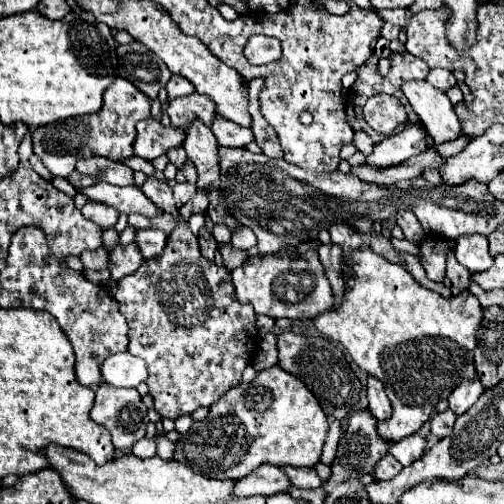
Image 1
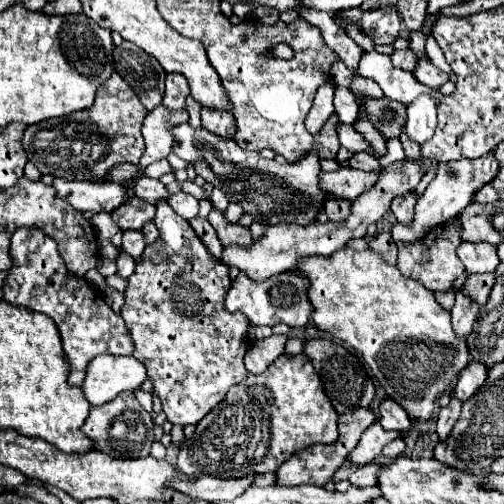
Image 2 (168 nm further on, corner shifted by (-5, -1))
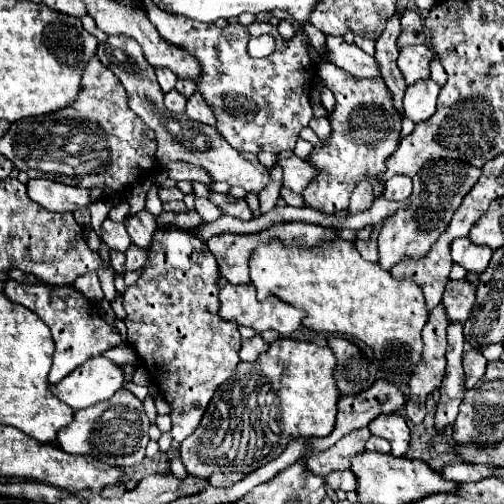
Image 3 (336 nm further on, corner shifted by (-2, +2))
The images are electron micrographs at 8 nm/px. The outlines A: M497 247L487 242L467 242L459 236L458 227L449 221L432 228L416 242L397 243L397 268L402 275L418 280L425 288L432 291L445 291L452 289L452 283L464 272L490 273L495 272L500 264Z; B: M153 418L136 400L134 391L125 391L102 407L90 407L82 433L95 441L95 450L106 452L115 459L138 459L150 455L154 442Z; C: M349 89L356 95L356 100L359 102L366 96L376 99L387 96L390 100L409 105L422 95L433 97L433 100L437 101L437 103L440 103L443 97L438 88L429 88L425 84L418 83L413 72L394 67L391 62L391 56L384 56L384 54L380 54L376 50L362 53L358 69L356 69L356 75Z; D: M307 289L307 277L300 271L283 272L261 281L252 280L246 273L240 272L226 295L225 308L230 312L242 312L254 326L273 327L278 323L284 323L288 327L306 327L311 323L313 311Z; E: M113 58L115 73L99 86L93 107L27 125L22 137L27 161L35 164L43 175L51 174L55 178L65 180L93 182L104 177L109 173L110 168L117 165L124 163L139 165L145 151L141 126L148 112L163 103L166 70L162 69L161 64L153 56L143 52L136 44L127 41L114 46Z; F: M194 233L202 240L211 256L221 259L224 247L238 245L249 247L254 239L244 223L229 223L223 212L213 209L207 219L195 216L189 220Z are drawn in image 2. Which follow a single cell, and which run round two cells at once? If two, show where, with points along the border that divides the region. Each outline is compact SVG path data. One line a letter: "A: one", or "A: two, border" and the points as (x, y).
A: two, border (463, 241), (457, 247), (456, 254), (465, 271)
B: one
C: two, border (356, 74), (372, 79), (384, 96)
D: one
E: two, border (115, 73), (129, 85), (139, 101), (149, 110)
F: two, border (207, 219), (216, 233), (223, 247)

